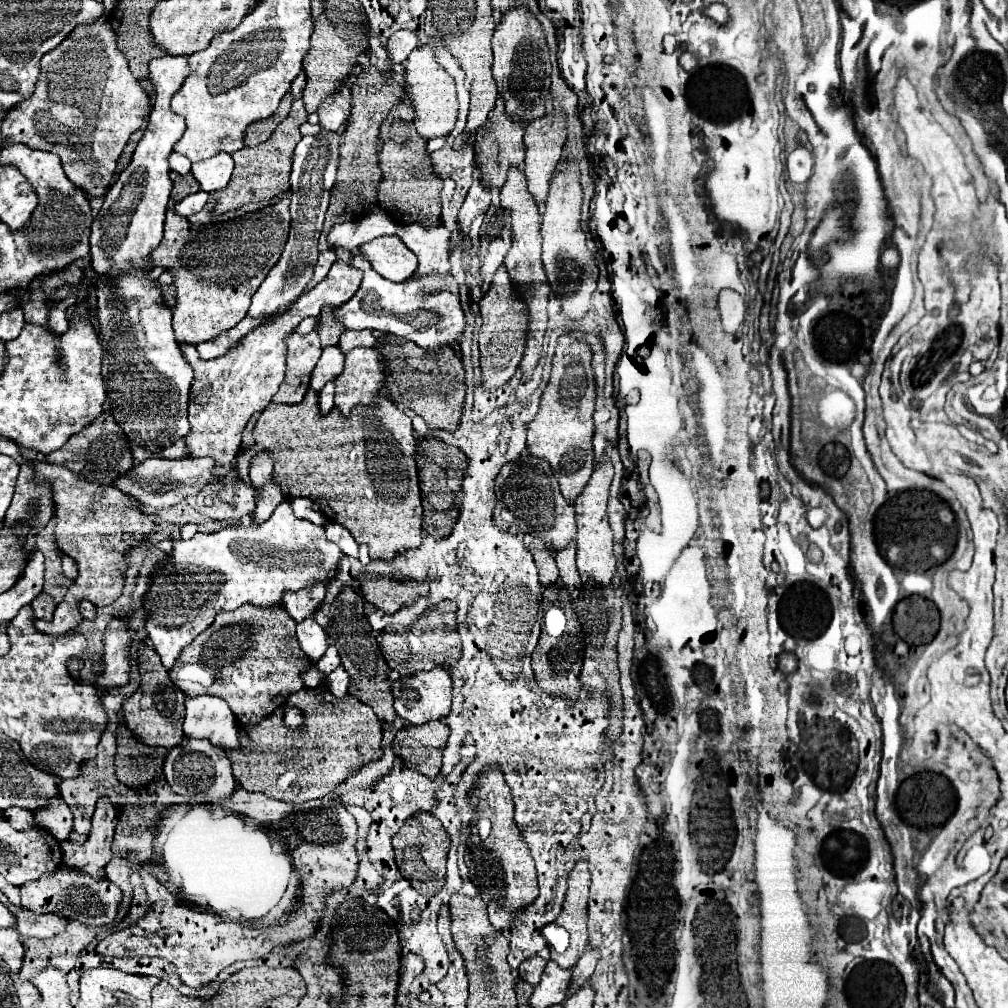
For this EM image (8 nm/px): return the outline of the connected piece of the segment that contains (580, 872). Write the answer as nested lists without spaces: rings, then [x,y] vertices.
[[[578,861],[568,877],[568,893],[562,905],[562,913],[556,919],[556,925],[564,927],[570,933],[570,947],[562,955],[552,955],[552,961],[562,969],[572,969],[588,947],[588,933],[586,933],[588,887],[590,887],[588,863]]]

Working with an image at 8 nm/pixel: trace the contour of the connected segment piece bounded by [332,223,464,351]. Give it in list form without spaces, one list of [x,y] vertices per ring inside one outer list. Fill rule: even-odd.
[[[406,223],[398,227],[398,237],[418,257],[418,269],[414,275],[404,283],[394,283],[372,271],[372,275],[368,275],[368,289],[356,291],[350,301],[334,307],[332,313],[336,321],[346,329],[376,329],[406,337],[428,351],[438,351],[442,345],[456,347],[462,339],[464,313],[460,309],[458,283],[450,275],[450,231],[442,225],[424,227],[420,223]]]

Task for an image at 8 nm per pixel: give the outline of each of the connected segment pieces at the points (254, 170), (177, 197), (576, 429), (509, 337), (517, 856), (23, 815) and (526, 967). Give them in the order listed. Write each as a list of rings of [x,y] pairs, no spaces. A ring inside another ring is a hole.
[[[296,99],[292,103],[292,109],[288,113],[288,117],[276,127],[276,131],[270,135],[268,141],[256,145],[256,147],[244,147],[236,153],[232,153],[234,157],[234,173],[230,179],[230,185],[222,191],[216,191],[216,213],[226,213],[230,209],[242,207],[250,201],[264,201],[270,199],[278,193],[284,193],[290,187],[290,169],[292,169],[292,153],[294,147],[298,145],[298,141],[302,139],[298,127],[300,123],[304,123],[308,117],[302,99]]]
[[[170,173],[170,179],[174,183],[174,189],[172,189],[172,201],[182,201],[186,195],[190,193],[196,193],[200,191],[200,185],[198,181],[194,181],[194,177],[188,175],[178,175],[178,173]]]
[[[562,335],[558,339],[556,353],[552,359],[552,375],[542,393],[540,411],[528,425],[526,445],[530,455],[546,461],[552,467],[556,479],[560,481],[560,493],[570,503],[578,499],[594,467],[594,453],[592,453],[594,373],[590,361],[592,353],[586,343],[574,341],[568,335]]]
[[[502,265],[494,281],[488,289],[488,293],[480,299],[480,331],[478,331],[478,345],[480,345],[480,369],[482,369],[482,387],[486,391],[494,391],[502,387],[518,367],[518,361],[524,353],[526,345],[526,309],[516,293],[514,283],[510,281],[506,267]]]
[[[486,767],[486,771],[476,775],[470,803],[476,805],[490,821],[492,829],[488,837],[480,837],[478,829],[472,827],[470,837],[466,841],[464,861],[470,871],[470,881],[476,885],[480,897],[488,905],[490,921],[496,929],[504,931],[510,929],[514,921],[514,913],[522,907],[530,905],[538,897],[538,883],[536,883],[536,869],[534,859],[530,855],[528,843],[522,839],[520,829],[514,821],[514,799],[512,791],[504,781],[504,773],[498,767]]]
[[[8,807],[4,811],[4,815],[16,829],[28,829],[28,825],[36,825],[34,815],[28,809],[22,809],[22,807]]]
[[[538,955],[528,957],[528,959],[524,959],[524,961],[520,963],[520,967],[518,967],[520,977],[522,977],[524,981],[528,981],[530,985],[536,985],[536,983],[538,983],[538,977],[542,975],[544,965],[546,965],[546,959],[542,959],[542,957],[538,957]]]

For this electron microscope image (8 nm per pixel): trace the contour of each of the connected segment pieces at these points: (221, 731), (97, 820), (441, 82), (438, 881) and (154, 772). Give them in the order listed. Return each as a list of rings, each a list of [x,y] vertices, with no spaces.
[[[184,695],[186,717],[184,717],[184,733],[194,739],[210,739],[214,745],[238,747],[238,729],[236,717],[226,705],[224,699],[212,695],[190,697]]]
[[[100,797],[96,803],[96,811],[92,817],[92,829],[88,839],[82,845],[70,845],[70,841],[62,841],[62,861],[68,867],[76,867],[96,879],[102,877],[102,869],[112,859],[112,837],[116,827],[118,811],[110,803],[108,797]]]
[[[418,47],[408,55],[408,63],[404,69],[404,93],[412,101],[414,127],[420,137],[434,139],[450,135],[458,115],[456,87],[454,79],[434,61],[434,53],[430,47]]]
[[[414,813],[410,815],[402,829],[392,837],[392,847],[396,853],[396,867],[404,879],[424,897],[432,897],[444,885],[446,873],[446,851],[448,851],[448,833],[444,831],[442,823],[432,817],[430,813]]]
[[[126,725],[116,729],[116,777],[128,787],[144,787],[162,775],[166,747],[152,747],[134,737]]]

